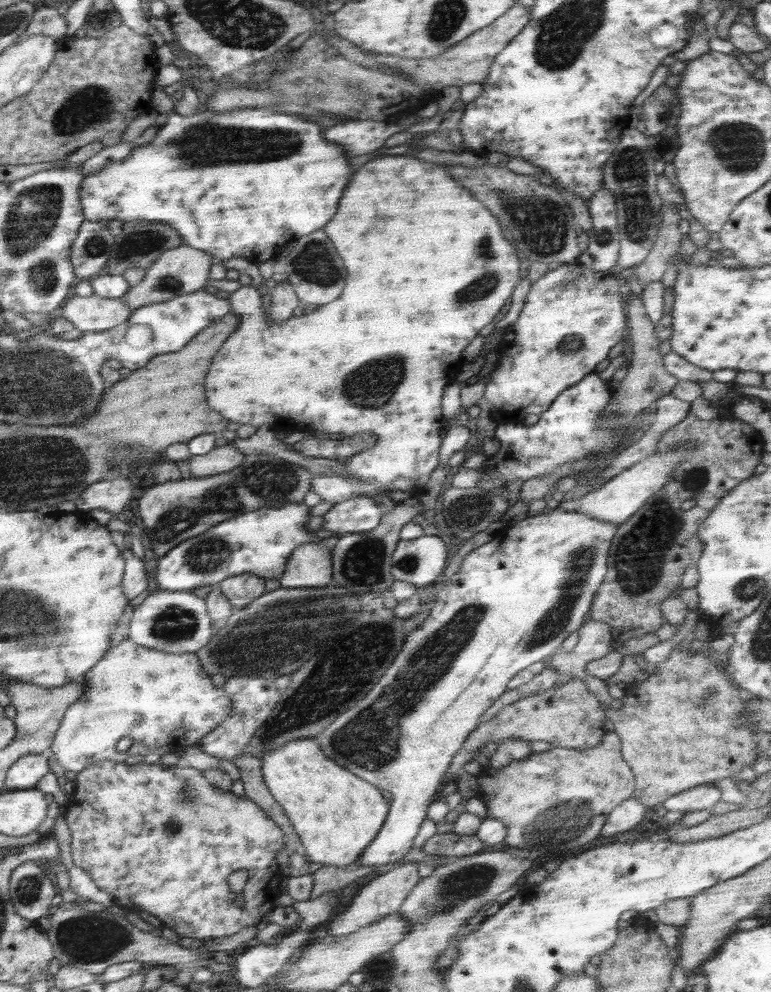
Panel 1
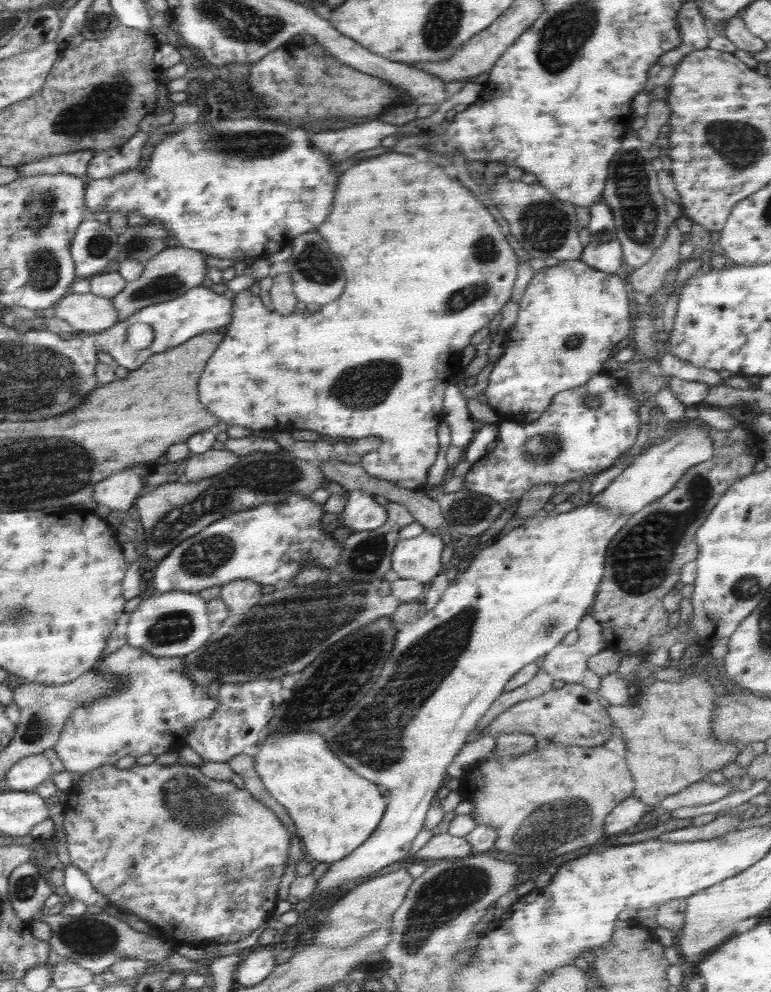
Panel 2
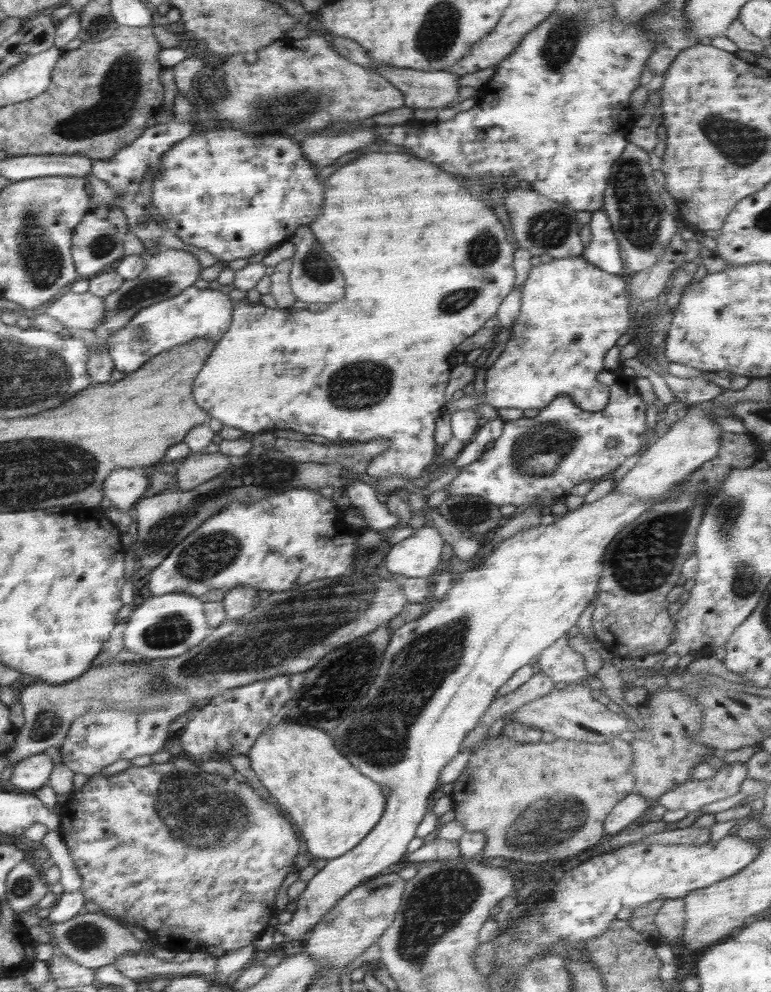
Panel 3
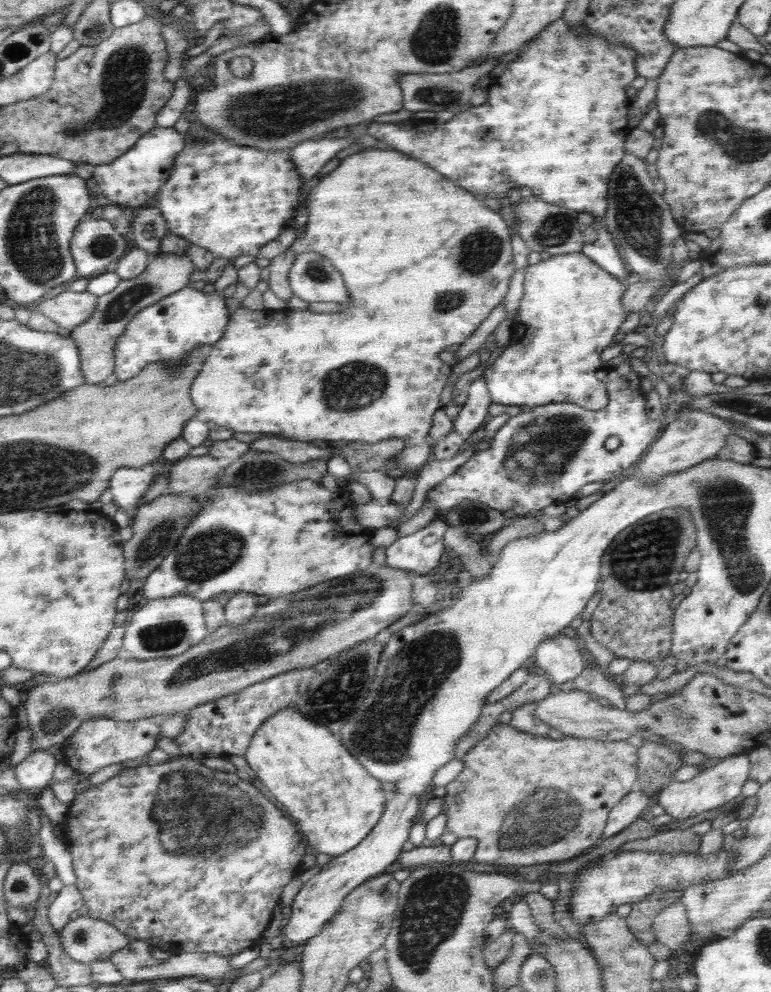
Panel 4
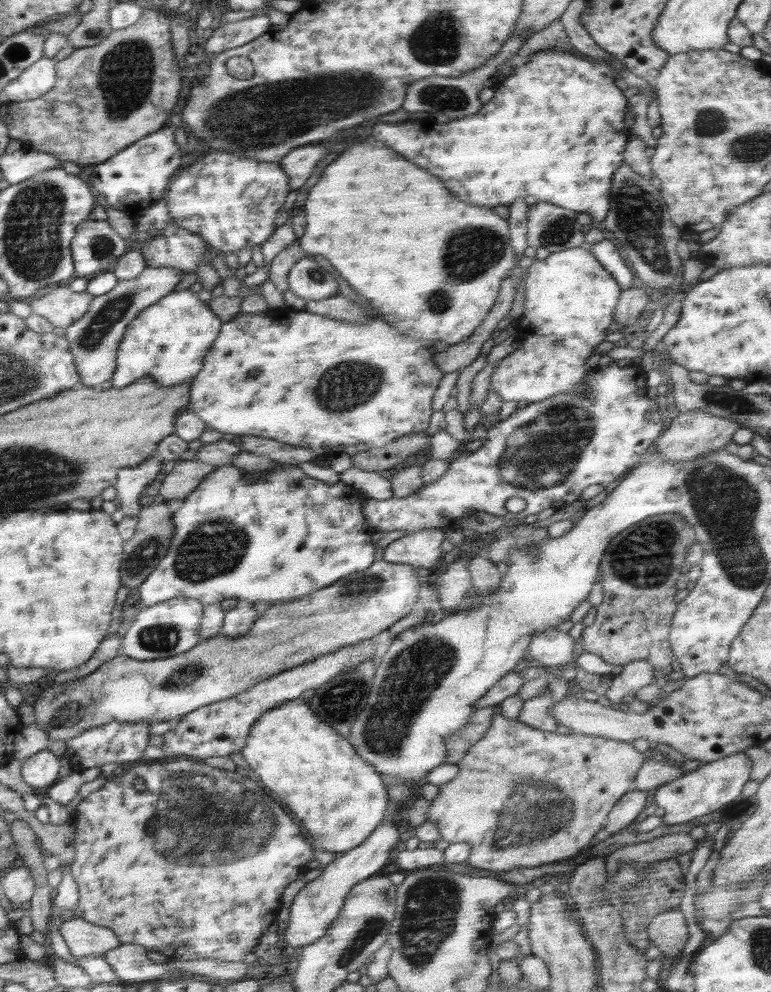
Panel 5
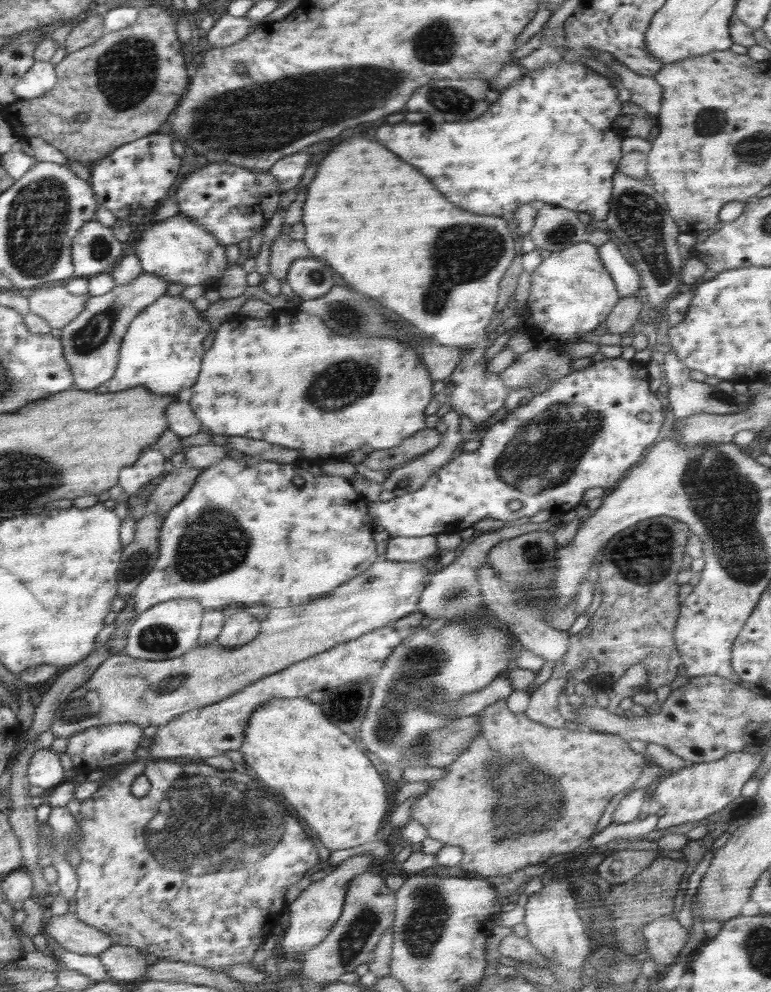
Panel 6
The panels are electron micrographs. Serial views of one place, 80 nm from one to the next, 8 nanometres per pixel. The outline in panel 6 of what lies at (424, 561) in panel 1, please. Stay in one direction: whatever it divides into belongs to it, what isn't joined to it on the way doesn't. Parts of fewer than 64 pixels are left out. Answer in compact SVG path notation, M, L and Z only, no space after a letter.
M437 535L424 537L391 537L384 558L391 561L424 561L438 549Z

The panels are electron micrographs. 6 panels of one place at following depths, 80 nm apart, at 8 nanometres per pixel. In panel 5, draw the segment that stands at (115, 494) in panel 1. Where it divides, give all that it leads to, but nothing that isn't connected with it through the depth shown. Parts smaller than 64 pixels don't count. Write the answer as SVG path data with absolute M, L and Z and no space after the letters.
M158 454L149 456L142 463L129 466L118 472L116 488L116 503L126 516L119 524L120 536L123 540L134 537L135 528L138 522L138 515L141 511L141 504L138 499L143 494L143 490L156 477L162 474L162 459Z

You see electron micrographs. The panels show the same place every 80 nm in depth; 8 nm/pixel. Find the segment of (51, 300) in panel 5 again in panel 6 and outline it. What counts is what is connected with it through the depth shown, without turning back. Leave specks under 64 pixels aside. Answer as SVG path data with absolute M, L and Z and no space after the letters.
M52 285L30 293L28 301L30 312L44 318L52 329L62 329L83 311L88 299L68 293L62 285Z

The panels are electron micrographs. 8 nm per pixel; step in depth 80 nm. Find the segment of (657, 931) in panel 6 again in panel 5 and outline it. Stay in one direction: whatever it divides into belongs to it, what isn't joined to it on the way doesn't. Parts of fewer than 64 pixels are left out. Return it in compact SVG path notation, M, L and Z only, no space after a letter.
M679 907L655 916L647 926L647 933L651 944L662 951L661 958L671 961L680 954L689 937L686 918Z

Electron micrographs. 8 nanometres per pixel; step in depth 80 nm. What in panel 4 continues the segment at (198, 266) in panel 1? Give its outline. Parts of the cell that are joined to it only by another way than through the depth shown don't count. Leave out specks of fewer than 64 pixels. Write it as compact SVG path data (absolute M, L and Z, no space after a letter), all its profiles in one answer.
M186 255L156 256L150 259L148 267L142 274L122 281L112 293L98 297L98 304L90 318L82 326L72 329L69 335L78 344L80 364L86 384L101 385L114 373L114 346L134 316L143 308L159 303L160 300L188 287L190 277L195 270L192 260Z

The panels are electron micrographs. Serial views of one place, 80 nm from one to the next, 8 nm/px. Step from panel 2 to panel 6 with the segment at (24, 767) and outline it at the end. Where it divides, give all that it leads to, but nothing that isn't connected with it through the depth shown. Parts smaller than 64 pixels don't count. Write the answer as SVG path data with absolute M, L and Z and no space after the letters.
M38 750L30 759L28 769L26 769L26 778L31 786L49 789L50 786L56 786L62 782L62 766L60 758L54 750Z

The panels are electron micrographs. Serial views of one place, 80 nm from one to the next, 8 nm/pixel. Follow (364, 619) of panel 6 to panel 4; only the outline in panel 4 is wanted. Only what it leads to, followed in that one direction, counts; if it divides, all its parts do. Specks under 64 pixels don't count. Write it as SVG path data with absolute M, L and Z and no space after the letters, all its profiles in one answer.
M371 562L369 566L366 572L327 580L324 584L316 584L310 590L302 590L298 594L270 598L266 606L257 607L257 611L246 624L238 628L224 624L178 656L150 660L124 660L116 657L90 672L80 672L72 678L62 680L48 679L35 686L28 691L25 700L28 728L33 732L32 752L47 751L54 745L64 744L84 722L92 718L106 716L118 721L156 715L167 718L176 712L190 711L211 700L240 692L251 684L268 680L283 672L314 667L342 650L376 636L380 630L388 628L410 610L414 603L411 593L413 582L408 571L377 565L375 562Z

